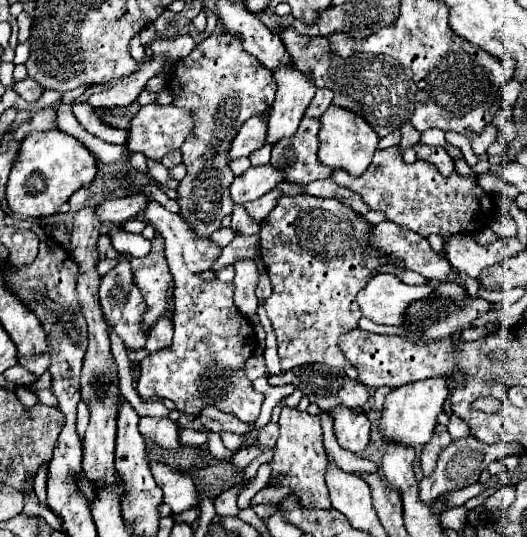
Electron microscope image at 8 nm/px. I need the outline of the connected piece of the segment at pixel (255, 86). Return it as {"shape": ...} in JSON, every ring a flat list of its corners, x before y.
{"shape":[[219,33,203,39,185,59,175,63,167,83,173,105,189,109,195,119,195,129,181,147,187,175,177,189,177,203,181,207,181,217,197,235,211,237,211,233,221,227,223,217,231,215,235,205,229,197,229,185,235,179,229,169,229,145,237,129,241,129,251,115,263,113,273,105,277,83,269,69,241,49,241,37,235,37,235,33]]}

